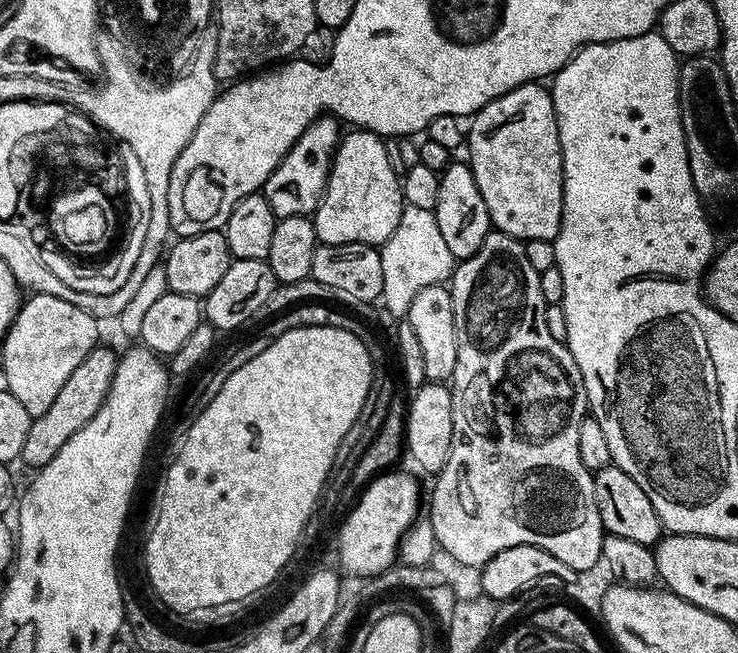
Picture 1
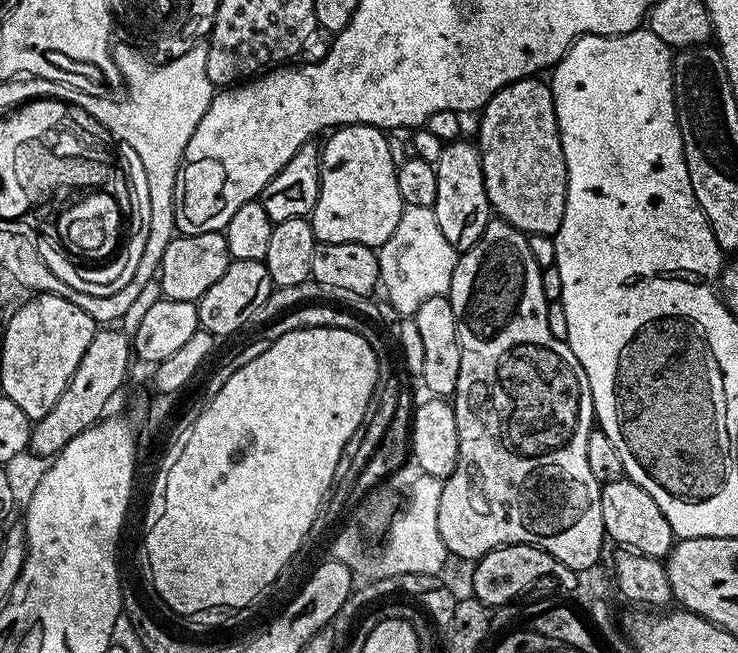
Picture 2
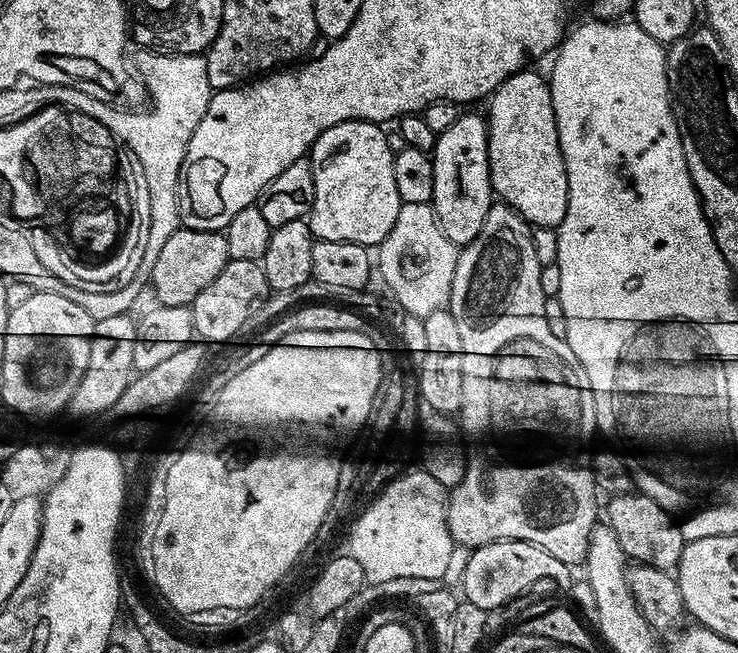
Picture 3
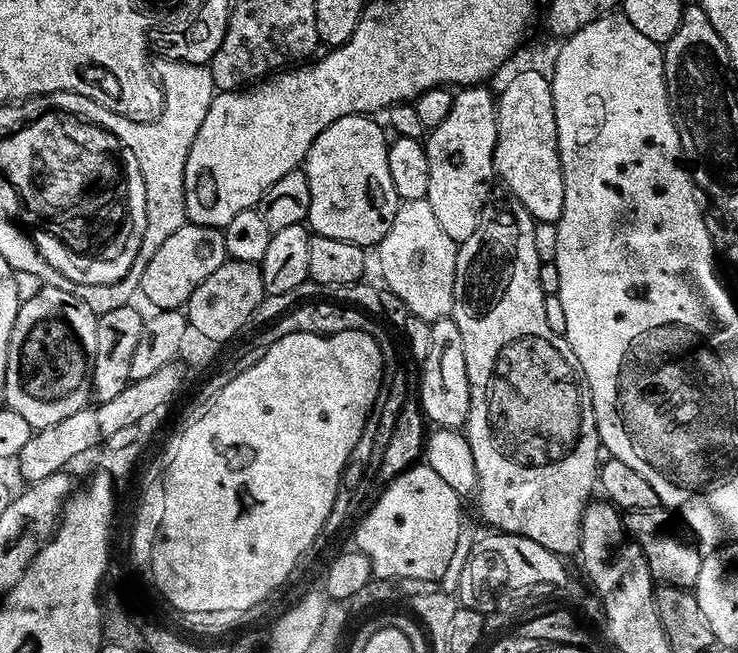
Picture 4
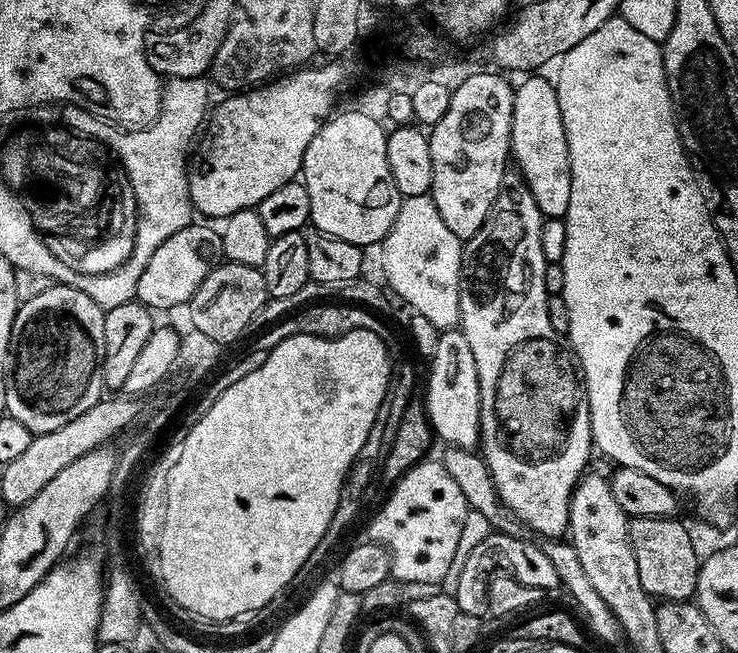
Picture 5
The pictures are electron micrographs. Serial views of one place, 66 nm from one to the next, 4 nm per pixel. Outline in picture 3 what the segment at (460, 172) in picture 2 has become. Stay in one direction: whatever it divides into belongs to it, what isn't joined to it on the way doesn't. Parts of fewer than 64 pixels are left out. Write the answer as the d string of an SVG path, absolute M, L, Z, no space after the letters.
M461 114L450 130L439 133L430 153L434 166L434 194L432 208L440 229L457 246L478 238L482 222L494 203L494 193L488 169L488 125L485 117Z

